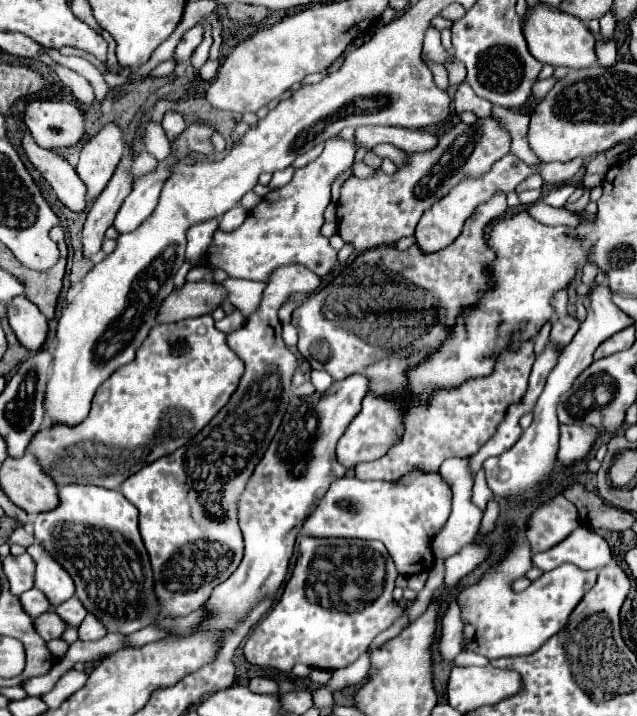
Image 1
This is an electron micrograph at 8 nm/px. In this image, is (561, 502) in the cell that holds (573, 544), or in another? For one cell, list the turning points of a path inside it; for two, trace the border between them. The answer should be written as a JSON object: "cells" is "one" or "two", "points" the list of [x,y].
{"cells":"two","points":[[532,554],[551,549],[560,541],[566,539],[570,533],[573,533],[581,525]]}

